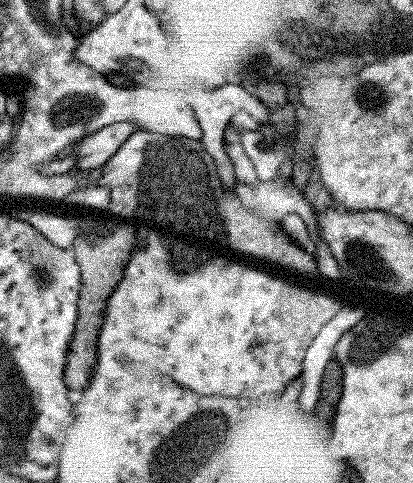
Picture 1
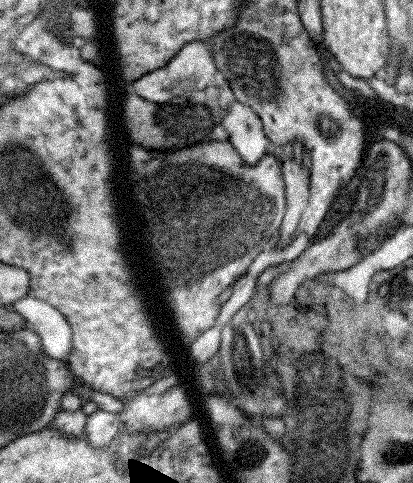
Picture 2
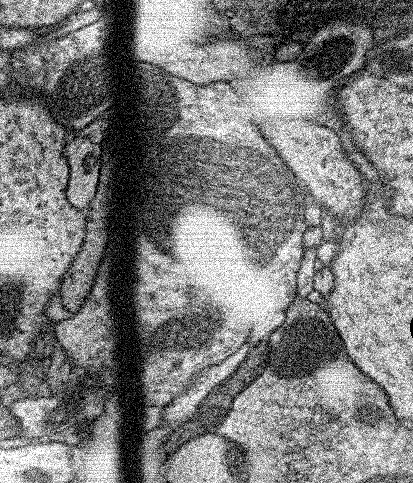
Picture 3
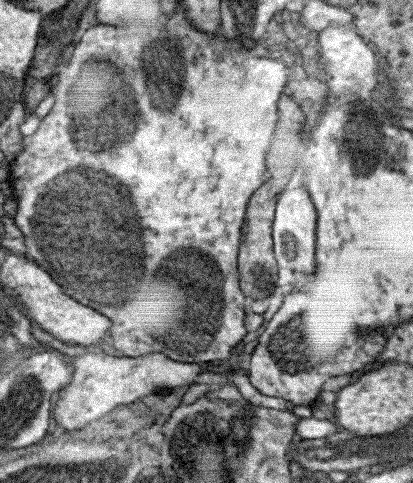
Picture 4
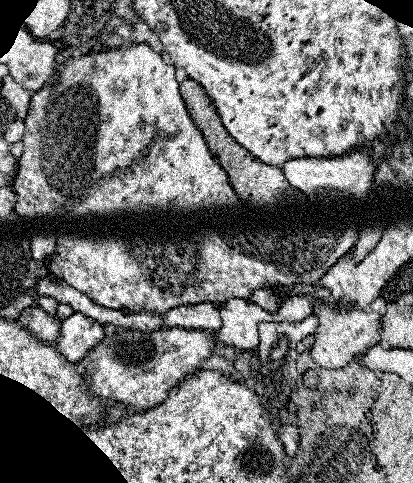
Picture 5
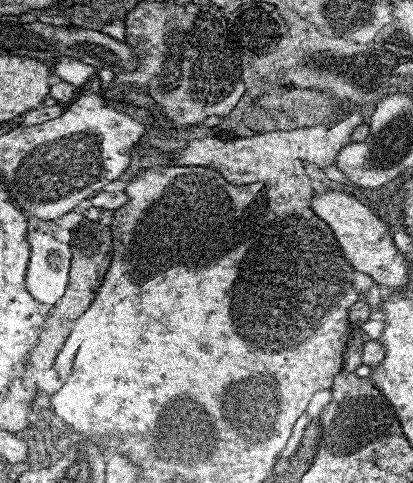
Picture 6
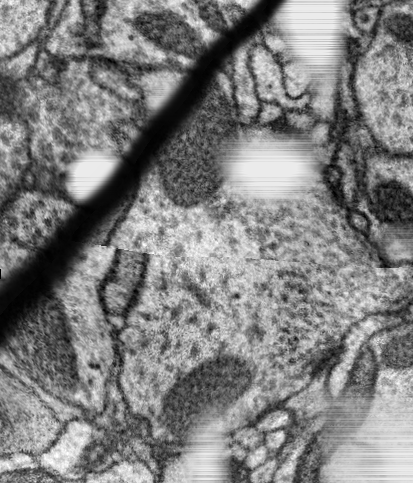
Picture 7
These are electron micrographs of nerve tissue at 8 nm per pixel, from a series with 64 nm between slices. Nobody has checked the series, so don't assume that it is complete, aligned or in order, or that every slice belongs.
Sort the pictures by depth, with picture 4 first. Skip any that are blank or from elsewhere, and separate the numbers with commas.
4, 6, 3, 2, 5, 1, 7

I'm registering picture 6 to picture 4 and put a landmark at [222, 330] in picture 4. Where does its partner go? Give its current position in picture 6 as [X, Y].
[153, 195]

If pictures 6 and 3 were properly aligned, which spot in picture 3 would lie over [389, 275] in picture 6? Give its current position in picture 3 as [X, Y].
[337, 191]

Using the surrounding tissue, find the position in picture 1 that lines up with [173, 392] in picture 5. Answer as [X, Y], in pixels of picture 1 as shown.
[360, 206]

